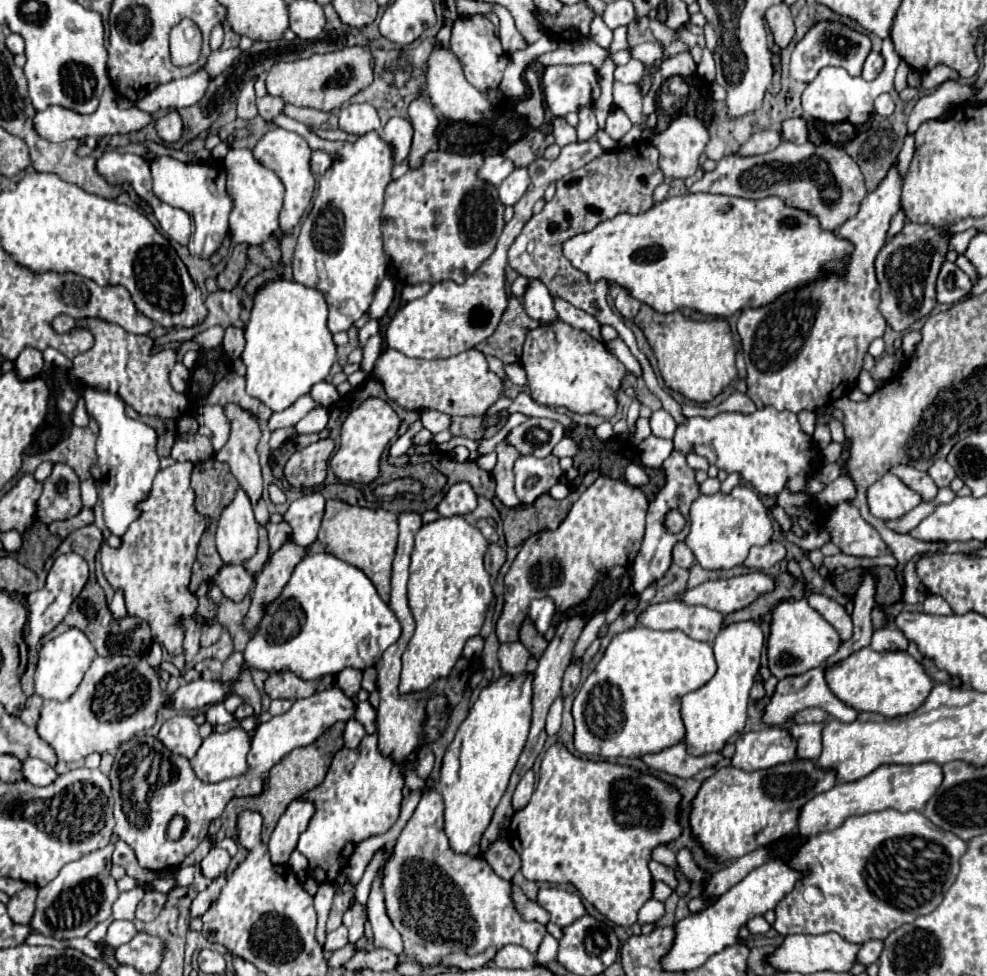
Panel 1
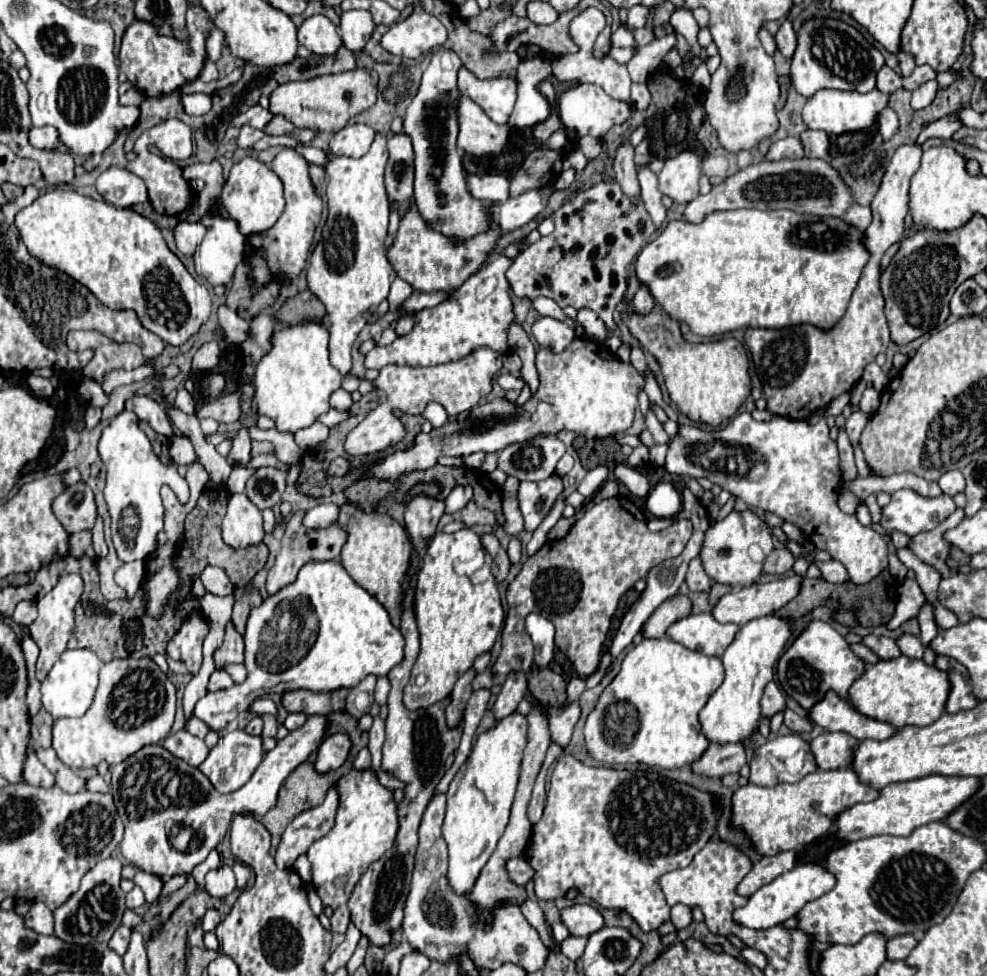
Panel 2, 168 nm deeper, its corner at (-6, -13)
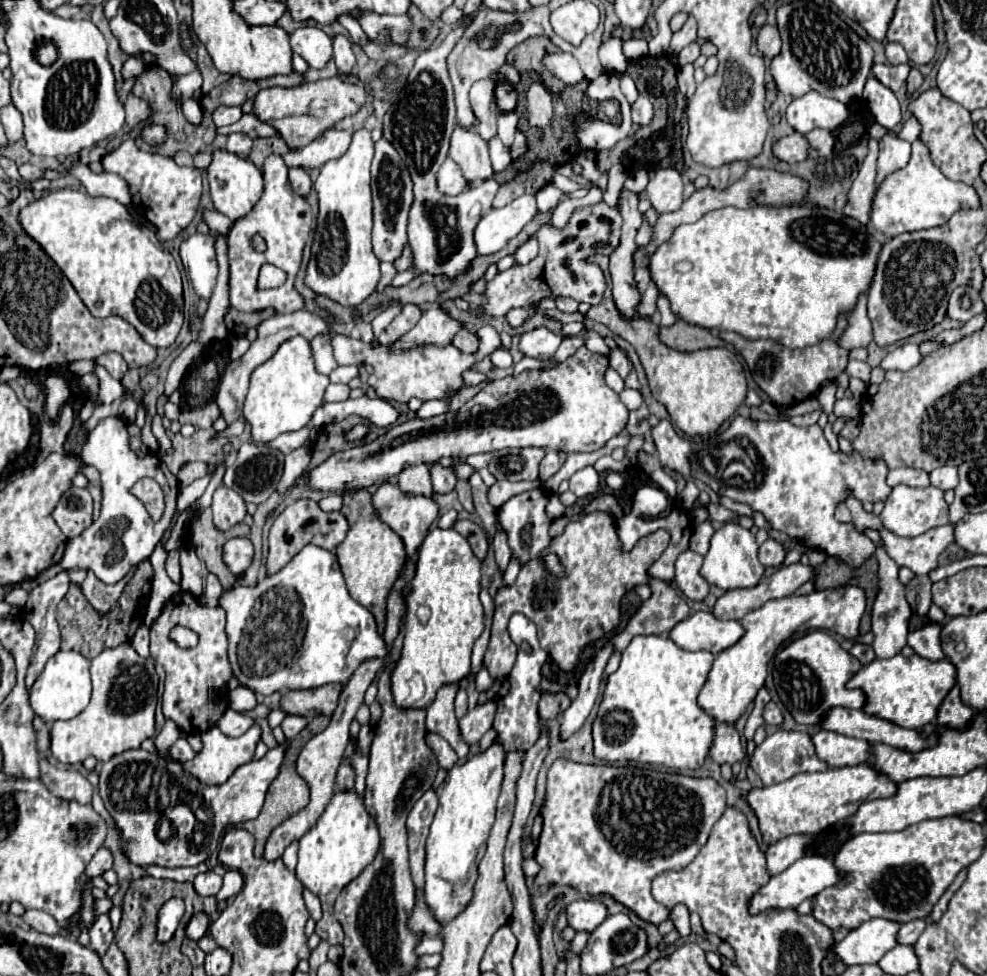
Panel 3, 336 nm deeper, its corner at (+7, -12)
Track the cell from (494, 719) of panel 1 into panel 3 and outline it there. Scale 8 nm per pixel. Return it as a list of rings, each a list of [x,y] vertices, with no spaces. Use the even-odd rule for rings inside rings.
[[[495,738],[487,750],[469,756],[463,764],[455,764],[437,790],[439,808],[427,838],[425,902],[441,924],[455,918],[473,898],[481,861],[475,860],[475,856],[487,842],[489,830],[495,822],[495,806],[503,782],[503,762],[505,748],[501,740]]]

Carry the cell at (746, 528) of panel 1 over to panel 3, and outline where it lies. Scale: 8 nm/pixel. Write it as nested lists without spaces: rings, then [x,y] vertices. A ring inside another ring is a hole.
[[[725,522],[715,534],[711,536],[709,552],[705,554],[705,562],[701,568],[701,576],[709,582],[719,586],[721,590],[733,590],[733,588],[749,588],[759,582],[765,568],[757,560],[757,542],[755,536],[741,528],[737,522]]]

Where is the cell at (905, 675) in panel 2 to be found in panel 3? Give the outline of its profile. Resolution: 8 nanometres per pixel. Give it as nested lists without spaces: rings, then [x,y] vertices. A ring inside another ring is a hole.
[[[897,654],[893,658],[875,658],[873,662],[865,664],[847,684],[847,688],[859,688],[865,692],[865,706],[867,714],[879,716],[903,728],[923,728],[925,724],[937,718],[937,708],[947,696],[947,692],[955,684],[955,666],[949,660],[931,662],[917,654],[905,658]]]

